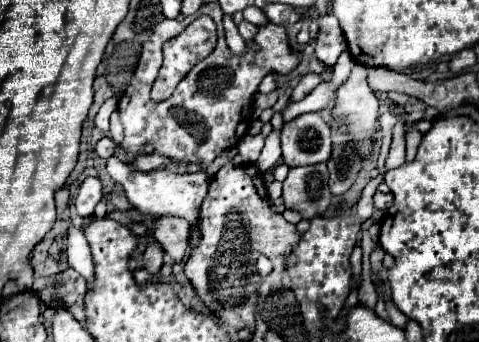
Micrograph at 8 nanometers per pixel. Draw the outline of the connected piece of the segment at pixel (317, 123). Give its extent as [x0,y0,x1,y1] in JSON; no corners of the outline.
[282,112,330,168]

